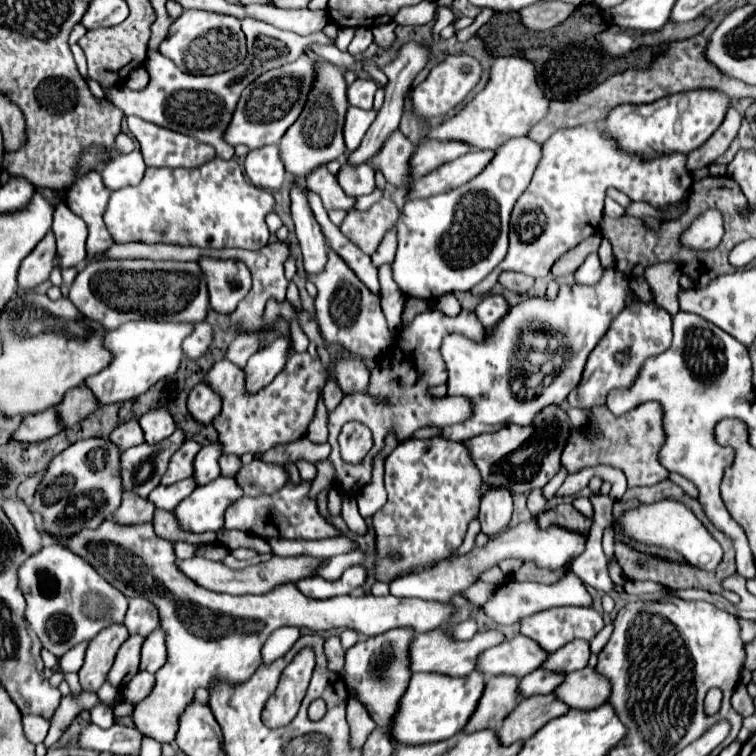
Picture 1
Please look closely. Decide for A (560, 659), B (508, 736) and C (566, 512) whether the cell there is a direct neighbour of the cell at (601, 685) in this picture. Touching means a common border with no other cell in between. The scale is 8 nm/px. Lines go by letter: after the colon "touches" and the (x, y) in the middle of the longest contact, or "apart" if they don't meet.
A: touches (577, 669)
B: touches (562, 700)
C: apart

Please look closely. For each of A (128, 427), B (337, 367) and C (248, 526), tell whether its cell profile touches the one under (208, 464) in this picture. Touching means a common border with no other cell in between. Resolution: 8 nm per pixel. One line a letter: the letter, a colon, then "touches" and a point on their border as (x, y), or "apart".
A: apart
B: touches (222, 446)
C: apart

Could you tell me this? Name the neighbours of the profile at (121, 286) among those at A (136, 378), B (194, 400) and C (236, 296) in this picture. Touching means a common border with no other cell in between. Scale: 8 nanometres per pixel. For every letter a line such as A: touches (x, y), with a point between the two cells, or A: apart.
A: touches (152, 319)
B: apart
C: touches (205, 282)

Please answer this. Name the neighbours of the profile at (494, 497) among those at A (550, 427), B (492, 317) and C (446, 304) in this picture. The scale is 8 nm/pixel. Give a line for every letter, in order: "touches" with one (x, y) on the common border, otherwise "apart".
A: touches (500, 486)
B: apart
C: apart

